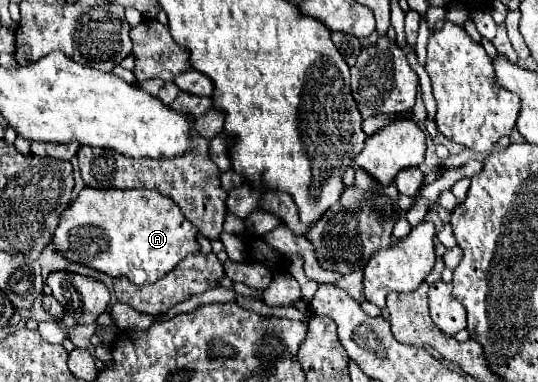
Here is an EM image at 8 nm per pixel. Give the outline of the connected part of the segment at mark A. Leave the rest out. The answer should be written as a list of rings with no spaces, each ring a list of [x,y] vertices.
[[[85,187],[77,199],[61,213],[59,225],[51,237],[51,245],[57,253],[61,253],[67,261],[97,269],[111,277],[127,277],[135,285],[153,283],[165,277],[185,255],[199,253],[197,243],[197,229],[185,221],[179,207],[163,197],[161,193],[153,193],[147,189],[131,189],[131,191],[117,191],[117,189],[89,189]]]

